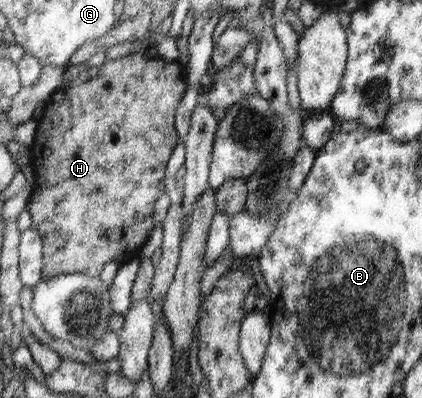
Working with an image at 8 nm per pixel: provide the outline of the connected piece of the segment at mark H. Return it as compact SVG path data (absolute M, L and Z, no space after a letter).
M142 51L127 54L117 59L106 58L105 61L97 66L91 67L89 70L81 74L74 80L69 80L57 87L51 97L45 100L45 111L38 120L38 129L35 142L30 147L29 163L37 176L38 188L33 189L33 195L27 203L32 223L31 229L37 230L41 235L43 242L43 277L56 277L66 274L85 274L89 277L98 276L104 264L107 262L131 260L135 256L129 256L133 252L137 252L145 240L149 238L151 230L153 230L153 209L155 209L155 201L163 194L163 178L165 178L165 166L167 160L171 157L171 150L175 146L175 138L177 132L173 128L175 124L175 112L177 105L181 101L181 96L185 93L185 80L188 80L188 74L179 66L179 62L165 62L165 60L143 58Z

